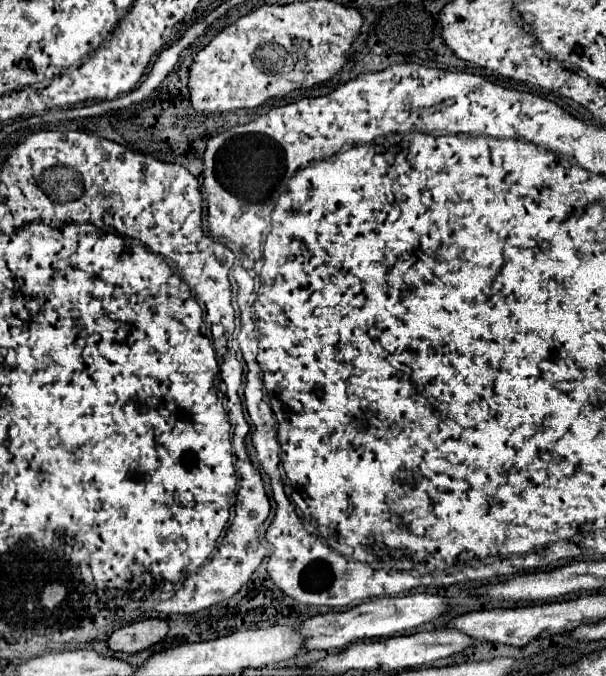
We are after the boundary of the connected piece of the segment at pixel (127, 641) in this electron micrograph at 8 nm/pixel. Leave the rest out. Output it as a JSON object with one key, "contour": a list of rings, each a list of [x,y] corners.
{"contour":[[[142,619],[114,631],[108,639],[108,647],[122,653],[138,653],[160,643],[168,633],[164,619]]]}

